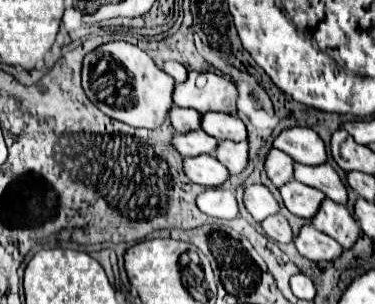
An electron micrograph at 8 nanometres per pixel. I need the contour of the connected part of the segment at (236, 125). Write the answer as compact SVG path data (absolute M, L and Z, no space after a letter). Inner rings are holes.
M207 112L203 114L201 126L209 136L215 136L217 140L233 140L233 142L247 140L247 128L239 116Z

